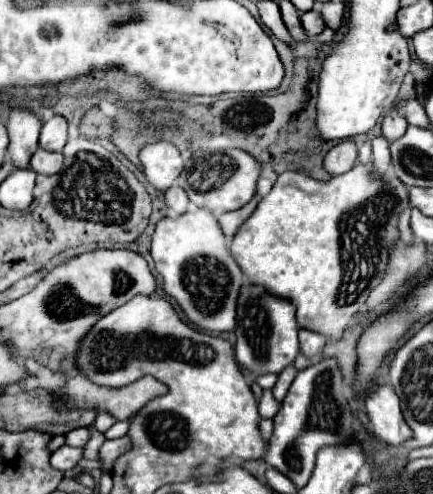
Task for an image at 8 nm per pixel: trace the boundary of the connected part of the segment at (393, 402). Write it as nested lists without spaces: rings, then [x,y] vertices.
[[[391,385],[373,387],[373,391],[367,395],[365,405],[371,429],[379,441],[391,447],[399,447],[401,443],[411,439],[411,429],[401,415],[399,397],[395,395]]]

